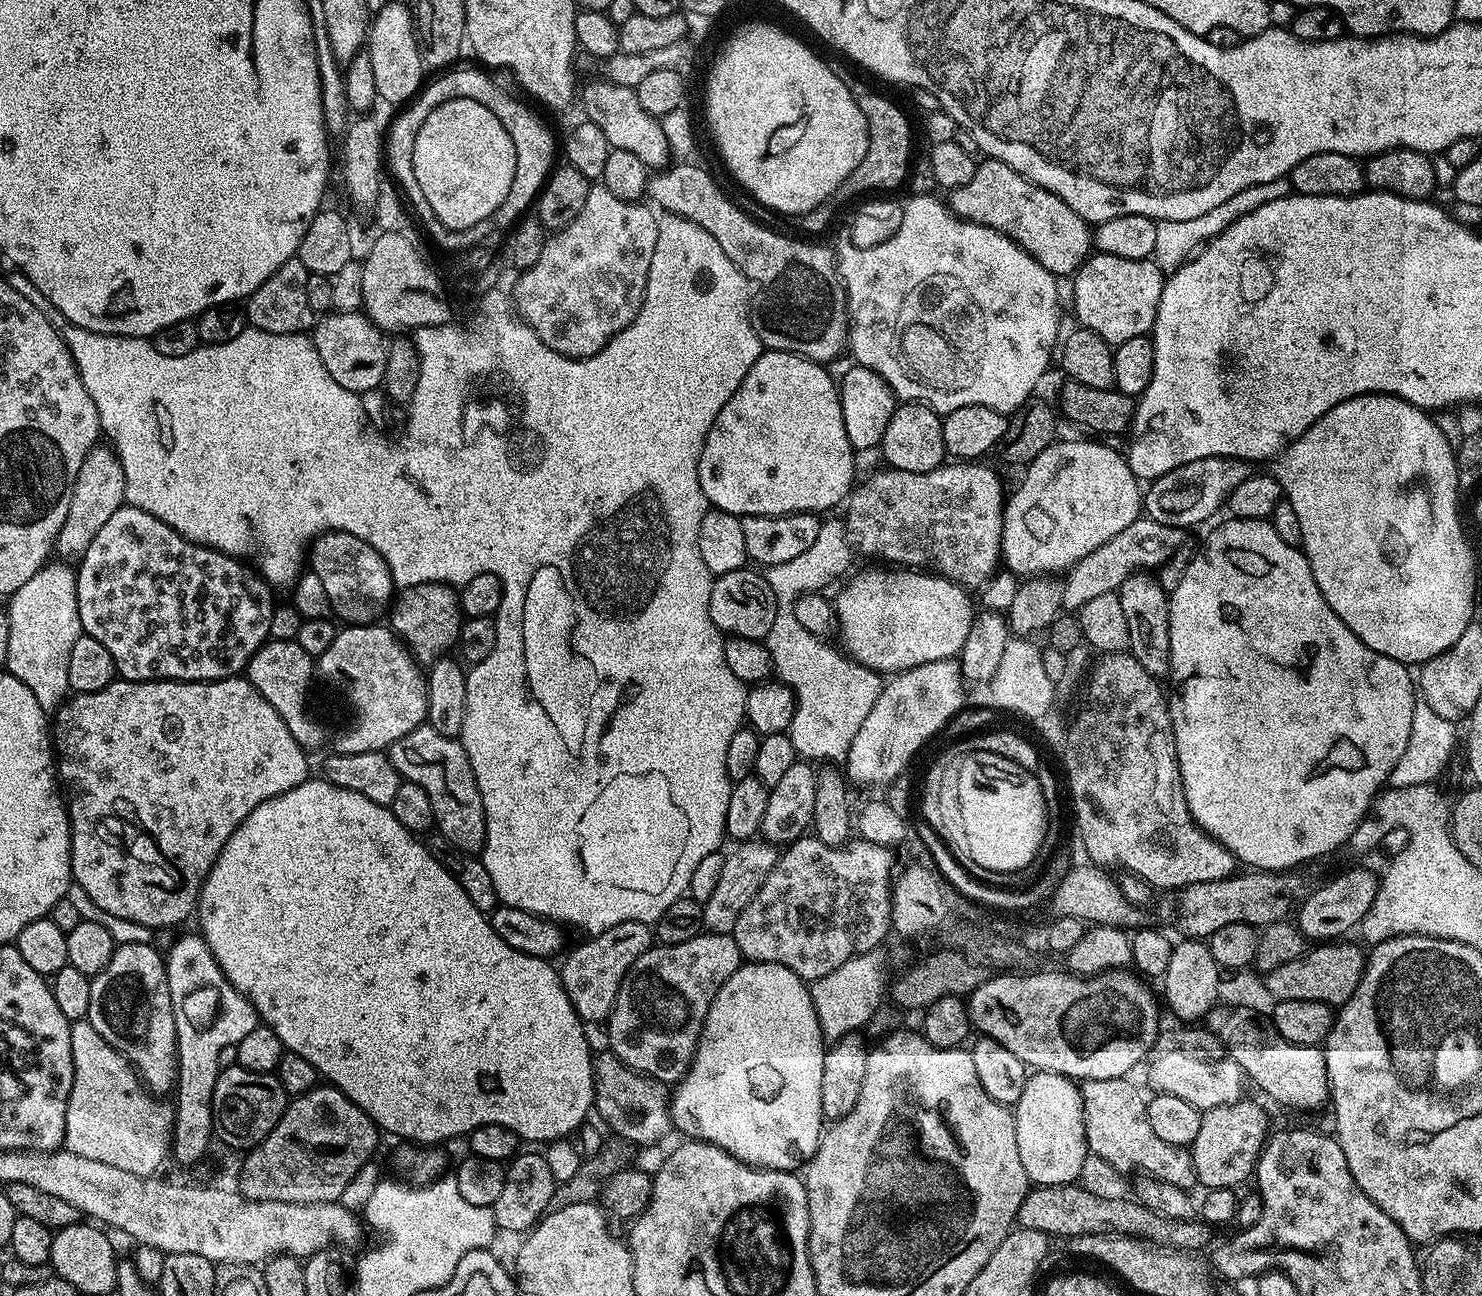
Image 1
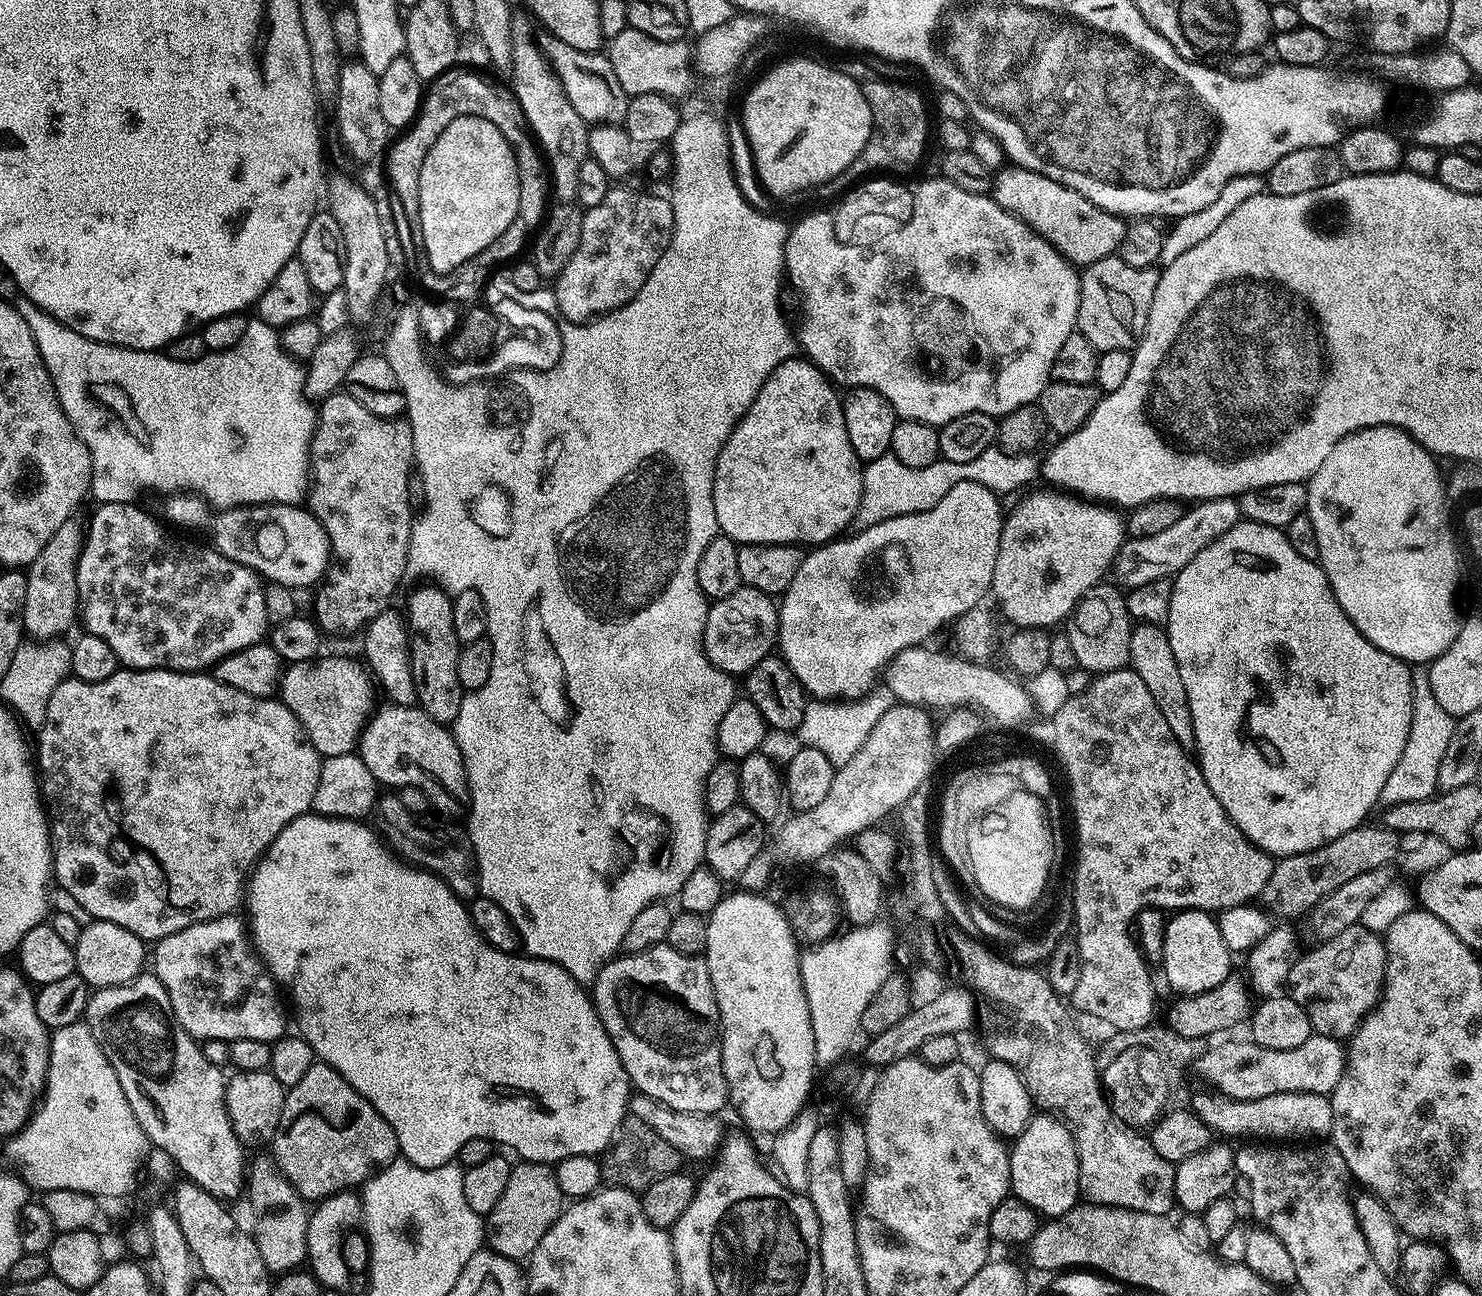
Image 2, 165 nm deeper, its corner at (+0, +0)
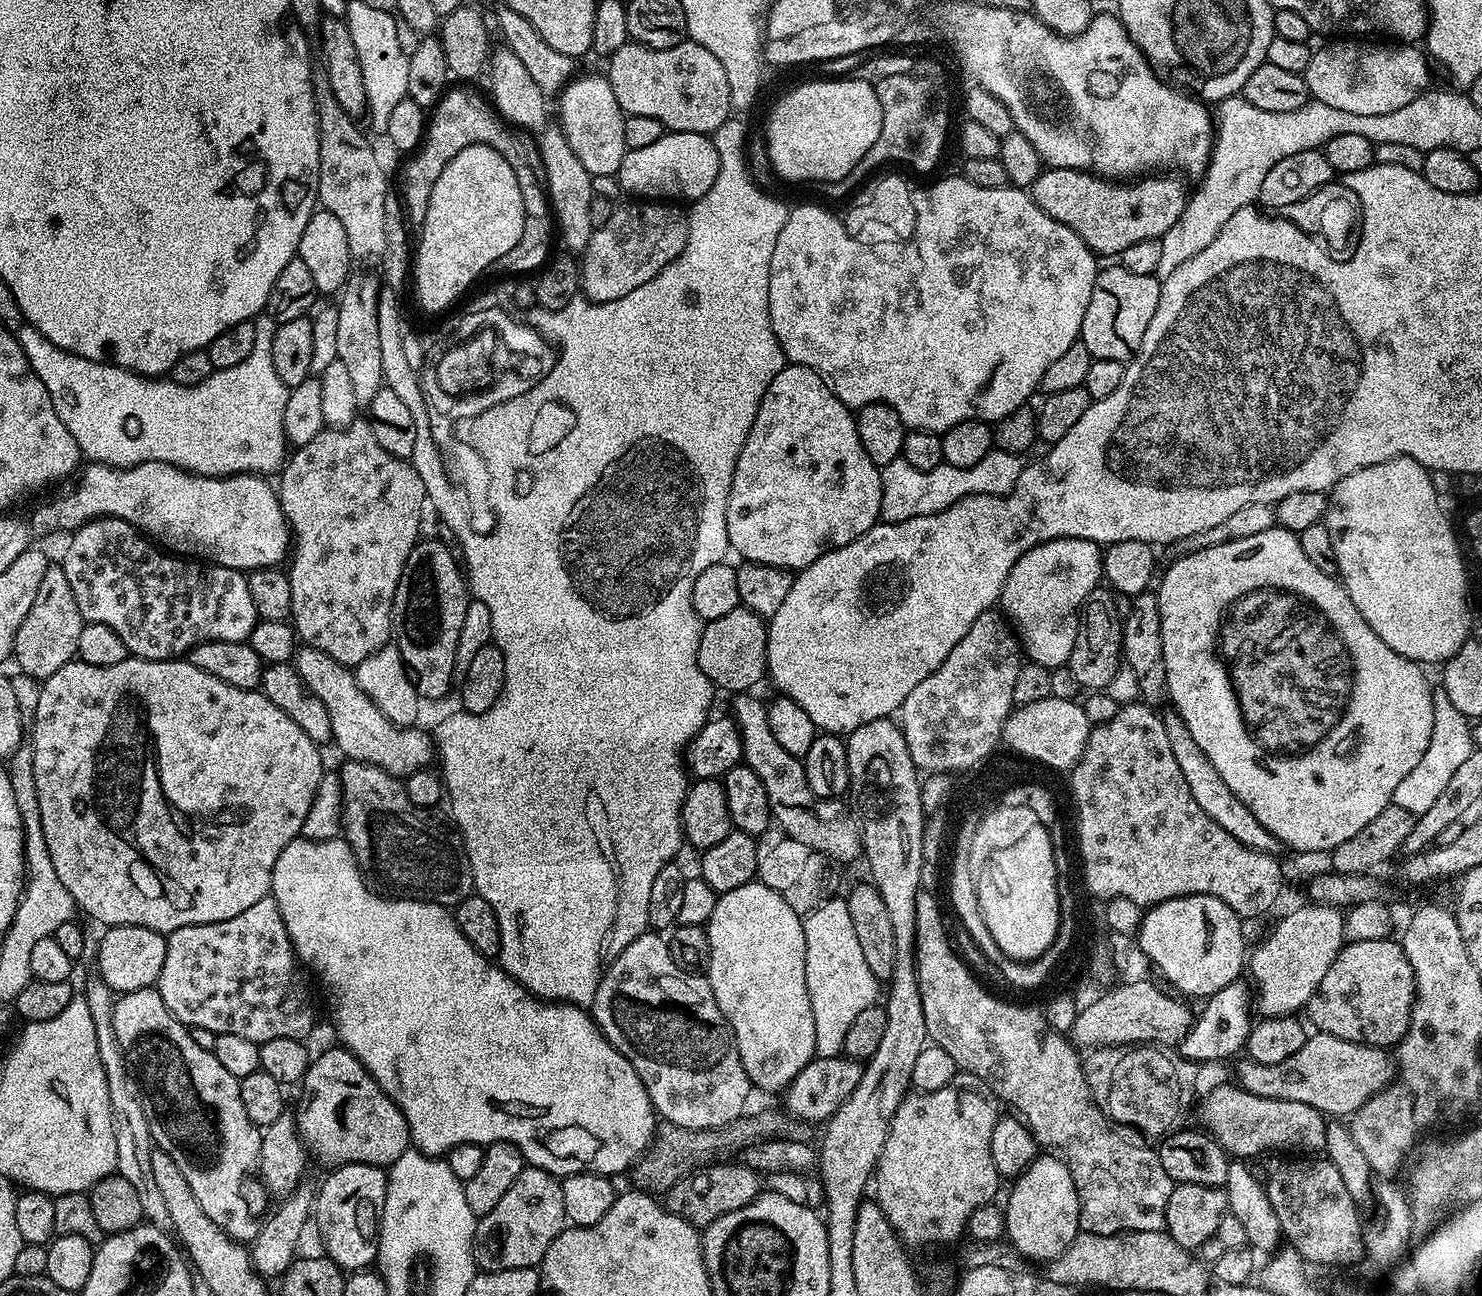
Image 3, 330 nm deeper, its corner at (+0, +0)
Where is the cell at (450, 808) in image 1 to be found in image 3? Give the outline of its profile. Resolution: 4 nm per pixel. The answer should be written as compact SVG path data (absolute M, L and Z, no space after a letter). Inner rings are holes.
M300 646L296 649L294 667L309 692L326 706L332 740L340 747L341 757L373 764L397 778L433 763L433 737L429 733L427 736L420 726L400 727L392 722L360 688L355 671L349 665L330 658L326 650Z

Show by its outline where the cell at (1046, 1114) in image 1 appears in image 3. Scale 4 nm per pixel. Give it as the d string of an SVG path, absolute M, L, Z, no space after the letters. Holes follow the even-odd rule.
M1040 1154L1019 1176L1015 1177L1008 1205L1003 1205L1004 1231L1017 1257L1051 1262L1074 1242L1081 1231L1080 1199L1068 1165L1056 1154Z

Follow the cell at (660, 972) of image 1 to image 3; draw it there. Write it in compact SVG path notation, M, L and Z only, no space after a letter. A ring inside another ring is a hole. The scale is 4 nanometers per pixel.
M645 930L641 936L634 938L634 942L630 942L624 947L622 954L611 957L610 963L605 967L603 978L598 982L598 990L590 1005L590 1015L600 1028L601 1034L628 1059L630 1066L634 1066L638 1078L642 1078L642 1082L650 1094L653 1108L665 1121L676 1123L683 1128L717 1128L734 1122L735 1119L743 1116L746 1112L749 1107L747 1106L748 1091L753 1091L754 1085L748 1079L746 1070L742 1066L732 1028L714 998L714 990L708 985L708 977L704 974L687 972L679 968L674 962L674 958L670 958L667 939L659 931Z

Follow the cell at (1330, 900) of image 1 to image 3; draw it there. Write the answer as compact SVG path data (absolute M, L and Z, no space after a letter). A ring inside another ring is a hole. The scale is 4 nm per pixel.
M1237 978L1231 984L1222 986L1212 996L1203 1001L1204 1009L1198 1012L1198 1015L1192 1021L1192 1028L1186 1034L1186 1038L1180 1041L1178 1051L1188 1060L1193 1060L1200 1066L1205 1066L1211 1060L1228 1060L1231 1061L1237 1055L1236 1051L1243 1049L1248 1043L1248 1029L1252 1027L1253 1017L1248 1017L1248 1008L1250 1012L1250 988L1247 983L1243 984L1243 979Z

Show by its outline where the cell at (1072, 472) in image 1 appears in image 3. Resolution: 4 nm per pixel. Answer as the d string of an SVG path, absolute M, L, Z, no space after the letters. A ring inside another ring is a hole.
M1062 536L1057 540L1042 542L1026 550L1010 570L1006 582L1000 591L998 601L1003 615L1010 621L1023 655L1031 663L1049 670L1065 667L1074 650L1076 627L1080 624L1080 610L1084 600L1102 580L1102 548L1092 540L1083 540L1073 536Z

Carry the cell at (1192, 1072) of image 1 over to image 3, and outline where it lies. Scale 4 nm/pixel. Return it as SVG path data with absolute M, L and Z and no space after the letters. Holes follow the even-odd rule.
M1316 1032L1315 1034L1309 1035L1305 1039L1304 1045L1298 1054L1290 1054L1288 1058L1280 1062L1274 1062L1273 1064L1263 1064L1262 1062L1256 1062L1254 1060L1249 1060L1247 1058L1240 1058L1235 1061L1236 1064L1236 1076L1238 1079L1238 1084L1241 1088L1244 1088L1252 1095L1260 1095L1264 1099L1284 1099L1286 1102L1302 1102L1306 1103L1307 1106L1312 1106L1314 1110L1318 1110L1323 1113L1325 1117L1328 1118L1346 1118L1349 1117L1353 1112L1361 1107L1371 1097L1375 1092L1380 1092L1385 1085L1387 1085L1394 1076L1394 1060L1391 1055L1388 1056L1383 1047L1373 1046L1370 1044L1359 1044L1358 1042L1350 1042L1349 1040L1343 1040L1337 1036L1331 1036L1325 1032Z

